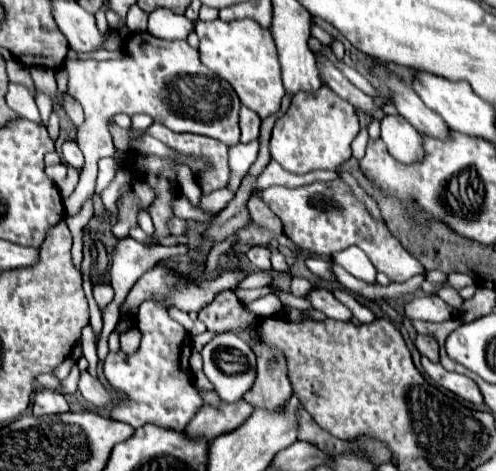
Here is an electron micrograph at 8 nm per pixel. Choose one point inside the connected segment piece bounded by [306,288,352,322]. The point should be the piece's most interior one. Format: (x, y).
(320, 298)

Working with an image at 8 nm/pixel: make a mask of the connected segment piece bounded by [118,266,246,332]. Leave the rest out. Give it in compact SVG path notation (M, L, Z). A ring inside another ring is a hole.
M154 266L154 268L148 270L148 272L146 272L146 274L134 284L134 288L130 290L130 294L128 294L128 298L126 298L126 312L122 314L122 318L120 318L120 322L118 322L118 328L124 332L124 330L128 330L128 328L134 326L136 308L138 308L138 304L142 304L146 298L156 296L156 298L164 300L166 306L174 304L174 306L178 306L178 308L184 310L184 312L190 312L190 310L198 312L198 310L204 308L208 302L212 302L212 298L214 298L218 292L222 292L222 290L230 290L230 288L236 288L236 284L238 284L244 276L246 276L244 270L240 270L240 268L238 268L238 270L228 268L228 270L224 270L216 280L210 280L210 282L198 282L198 286L194 286L194 282L184 280L184 278L180 278L180 276L172 274L172 272L168 272L166 268Z

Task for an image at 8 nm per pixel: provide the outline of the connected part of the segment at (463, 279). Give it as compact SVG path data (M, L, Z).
M452 272L452 274L448 276L448 282L450 282L454 288L474 286L474 278L472 278L472 276L466 276L466 274L460 274L460 272Z

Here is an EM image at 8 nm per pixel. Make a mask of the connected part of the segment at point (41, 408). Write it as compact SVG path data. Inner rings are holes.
M42 388L34 396L34 408L32 410L34 410L34 416L46 416L46 414L68 412L70 406L62 394L56 394L56 392Z

